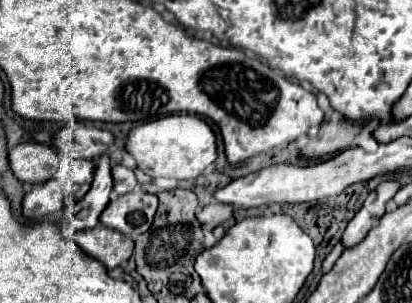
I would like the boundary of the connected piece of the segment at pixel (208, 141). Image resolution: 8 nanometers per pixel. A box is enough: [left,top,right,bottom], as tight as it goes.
[125,113,217,179]

